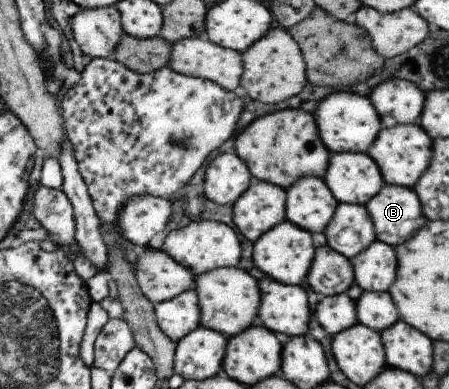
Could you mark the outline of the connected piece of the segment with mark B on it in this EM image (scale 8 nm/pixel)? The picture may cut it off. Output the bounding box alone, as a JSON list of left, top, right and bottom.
[363,183,424,247]

